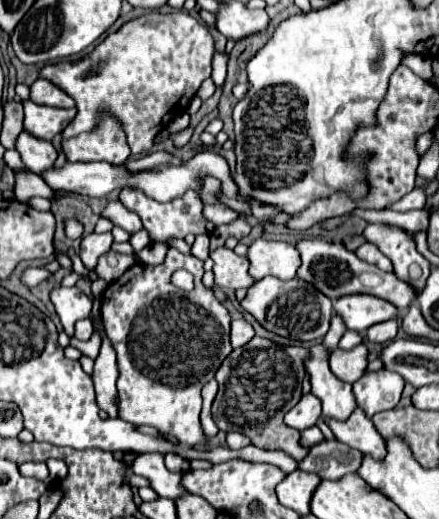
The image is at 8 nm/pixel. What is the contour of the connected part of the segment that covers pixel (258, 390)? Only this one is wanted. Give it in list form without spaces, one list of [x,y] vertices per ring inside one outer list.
[[[253,337],[247,345],[233,349],[233,353],[217,369],[219,393],[213,401],[213,419],[225,433],[237,431],[263,449],[281,449],[295,461],[307,455],[299,445],[299,431],[283,423],[283,415],[301,399],[301,383],[305,379],[303,359],[309,355],[305,347],[285,347],[263,337]]]

